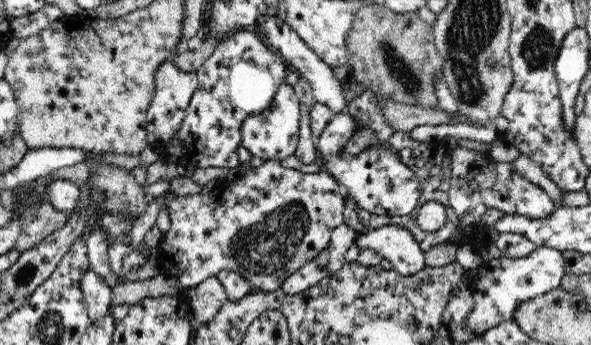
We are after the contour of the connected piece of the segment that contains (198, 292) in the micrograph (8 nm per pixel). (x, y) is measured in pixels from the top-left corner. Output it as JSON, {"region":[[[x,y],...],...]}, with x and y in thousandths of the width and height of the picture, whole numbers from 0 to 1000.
{"region":[[[369,800],[352,803],[333,832],[321,835],[316,849],[328,919],[338,936],[359,930],[372,890],[386,872],[384,849]]]}

